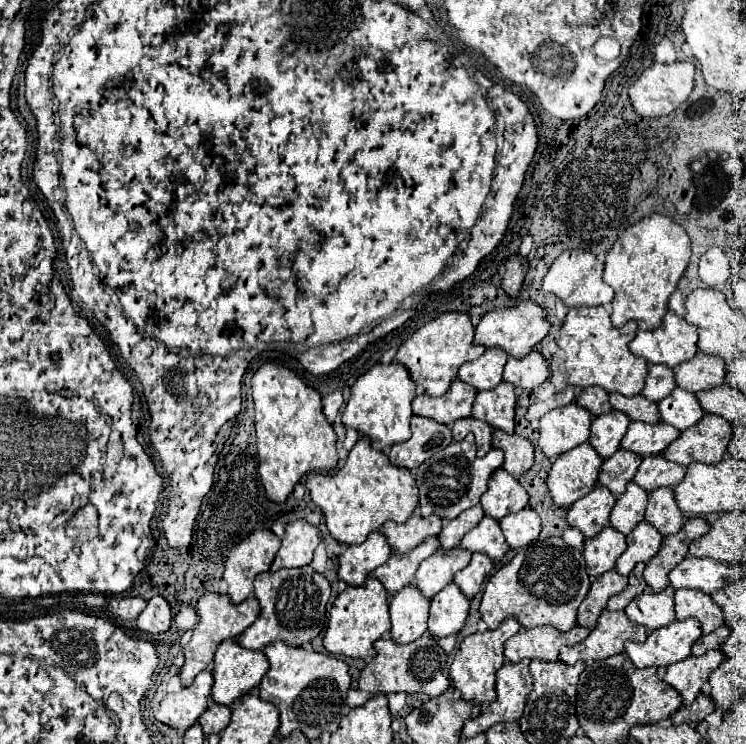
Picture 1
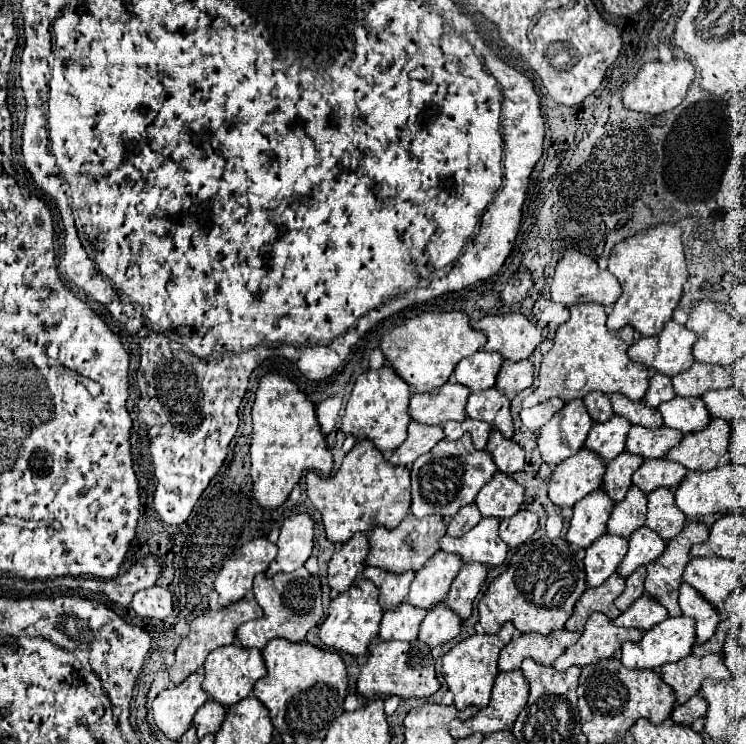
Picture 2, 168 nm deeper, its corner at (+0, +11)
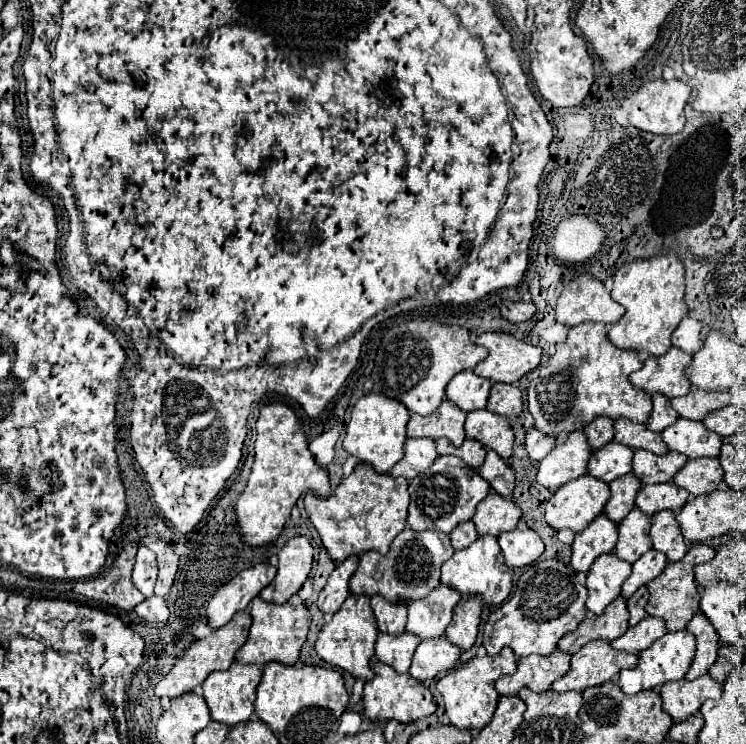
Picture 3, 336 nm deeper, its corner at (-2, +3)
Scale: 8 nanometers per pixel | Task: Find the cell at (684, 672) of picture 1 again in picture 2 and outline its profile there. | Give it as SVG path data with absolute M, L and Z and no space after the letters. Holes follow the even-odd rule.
M714 653L704 657L690 655L684 661L662 667L662 681L674 689L676 705L684 705L690 697L694 697L704 679L730 679L726 663Z

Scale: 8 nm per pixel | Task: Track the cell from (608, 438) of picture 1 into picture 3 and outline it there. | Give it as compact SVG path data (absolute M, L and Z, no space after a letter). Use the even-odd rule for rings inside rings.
M610 441L608 445L596 449L588 461L588 473L606 483L630 471L632 471L632 449L620 445L618 441Z

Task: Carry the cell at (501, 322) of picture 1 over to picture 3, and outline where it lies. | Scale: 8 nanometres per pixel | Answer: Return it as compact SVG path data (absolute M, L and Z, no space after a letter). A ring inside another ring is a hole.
M502 331L478 335L476 345L484 345L488 349L488 357L480 361L474 371L492 381L516 383L536 369L542 359L542 347L528 345L526 341Z

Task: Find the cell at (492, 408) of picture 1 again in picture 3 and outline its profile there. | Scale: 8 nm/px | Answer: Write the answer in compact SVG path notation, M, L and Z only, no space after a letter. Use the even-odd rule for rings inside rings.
M476 409L466 413L466 437L478 439L486 449L494 449L500 457L508 459L512 455L514 431L510 421L488 409Z

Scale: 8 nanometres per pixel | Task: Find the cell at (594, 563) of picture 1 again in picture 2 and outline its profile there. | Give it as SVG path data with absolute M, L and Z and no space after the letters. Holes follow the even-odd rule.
M610 533L594 541L594 545L586 549L586 559L584 559L586 585L588 587L602 585L612 573L616 573L618 565L626 555L626 549L628 541L624 537L616 537Z

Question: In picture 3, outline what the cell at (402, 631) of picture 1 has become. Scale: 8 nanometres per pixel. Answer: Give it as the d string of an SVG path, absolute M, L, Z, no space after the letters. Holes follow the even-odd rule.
M404 631L400 635L380 633L376 639L376 657L378 661L394 667L398 673L408 673L412 655L420 643L420 637Z

